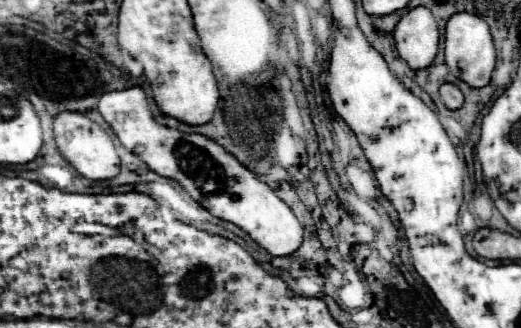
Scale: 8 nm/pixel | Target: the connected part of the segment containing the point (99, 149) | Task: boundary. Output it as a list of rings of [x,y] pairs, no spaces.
[[[60,112],[54,118],[54,136],[62,156],[78,170],[78,174],[90,180],[108,180],[120,172],[120,158],[110,134],[88,116],[80,112]]]

